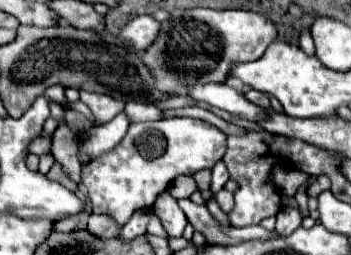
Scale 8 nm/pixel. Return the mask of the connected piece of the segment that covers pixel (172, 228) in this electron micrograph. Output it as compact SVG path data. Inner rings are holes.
M163 190L157 196L157 202L153 204L153 212L161 218L163 228L171 238L183 236L183 228L187 226L185 214L181 214L181 208L177 206L177 200L169 194L169 190Z

